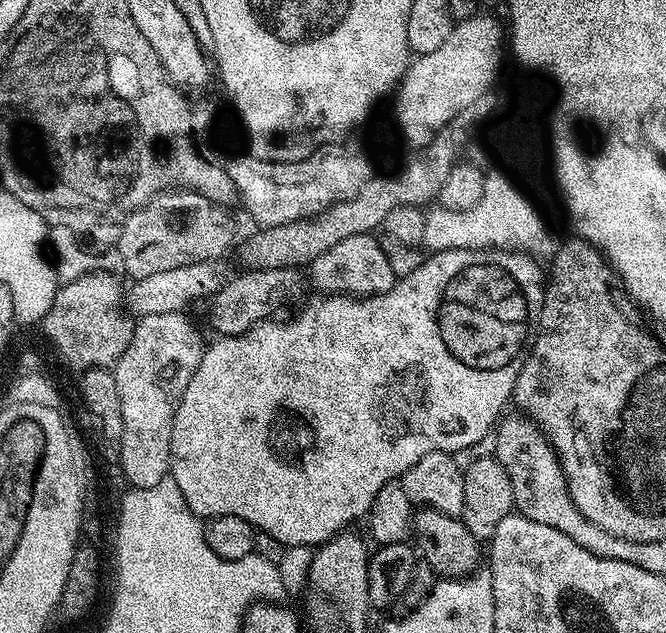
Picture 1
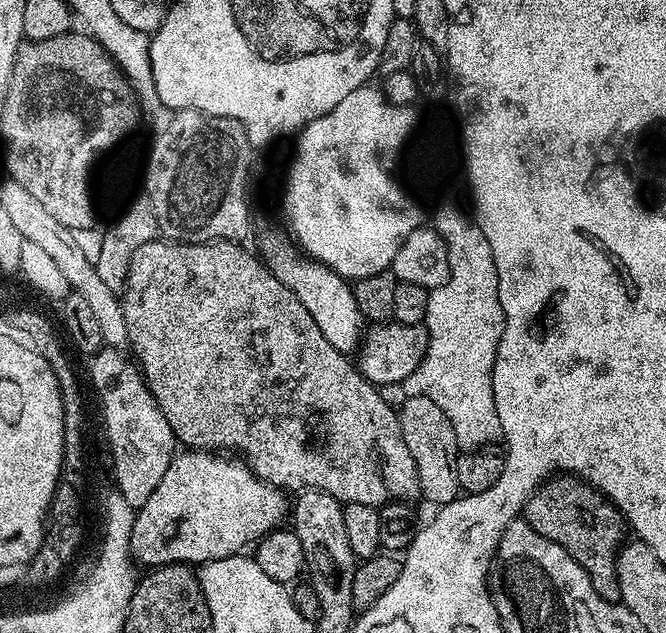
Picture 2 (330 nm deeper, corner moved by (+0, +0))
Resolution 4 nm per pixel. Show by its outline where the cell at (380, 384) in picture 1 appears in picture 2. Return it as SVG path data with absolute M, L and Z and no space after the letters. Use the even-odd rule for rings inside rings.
M181 451L173 456L172 465L166 474L162 474L162 482L154 486L154 494L146 498L141 508L135 509L130 538L133 557L147 566L199 566L243 553L248 543L251 545L281 527L280 519L286 516L284 499L286 496L281 489L273 488L271 484L258 479L243 459L225 458L214 452Z

